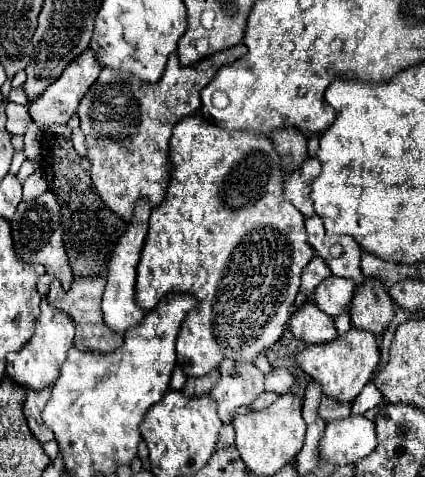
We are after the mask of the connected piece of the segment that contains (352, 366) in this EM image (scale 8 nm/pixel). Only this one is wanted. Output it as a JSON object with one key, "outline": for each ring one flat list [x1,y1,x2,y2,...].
{"outline":[[352,326,344,336,338,336,332,342,312,344,304,350,298,350,294,358,306,374,320,382,322,392,326,396,332,396,340,402,348,402,354,400,360,390,372,380,372,374,380,362,380,338,376,338,376,334,372,332,364,332]]}

